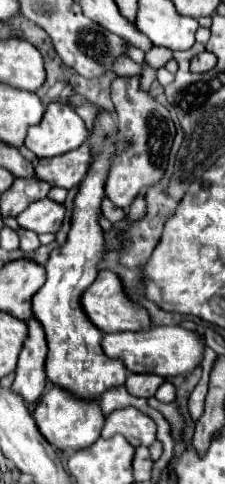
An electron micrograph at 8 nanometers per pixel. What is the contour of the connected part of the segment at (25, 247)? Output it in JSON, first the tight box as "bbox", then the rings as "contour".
{"bbox":[18,229,40,255],"contour":[[[20,229],[18,231],[20,235],[20,249],[28,255],[28,253],[34,253],[38,247],[40,247],[40,241],[38,241],[38,235],[32,233],[32,231],[26,231],[26,229]]]}

